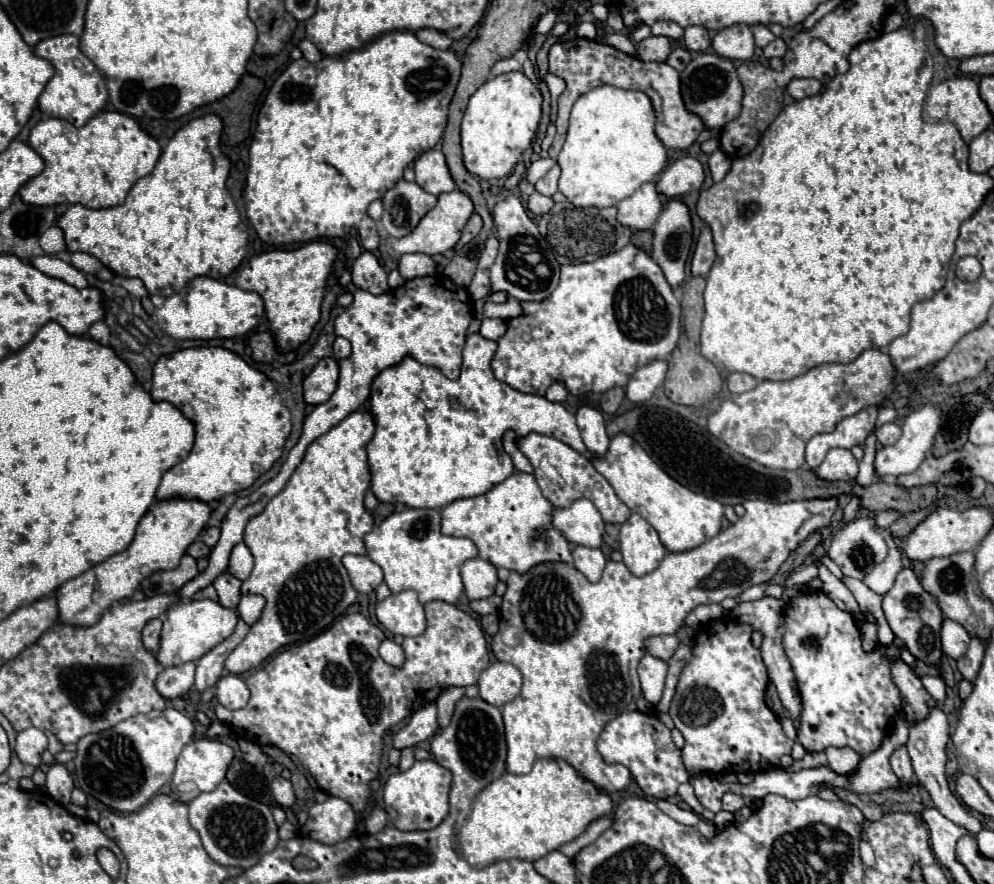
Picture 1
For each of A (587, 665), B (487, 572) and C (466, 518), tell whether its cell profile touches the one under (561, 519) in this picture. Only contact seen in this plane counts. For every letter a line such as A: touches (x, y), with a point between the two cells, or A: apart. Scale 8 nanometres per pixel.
A: apart
B: apart
C: touches (559, 530)

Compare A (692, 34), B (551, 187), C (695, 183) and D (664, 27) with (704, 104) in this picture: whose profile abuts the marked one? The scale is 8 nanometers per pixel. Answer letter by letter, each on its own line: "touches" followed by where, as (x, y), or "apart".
A: touches (700, 51)
B: apart
C: apart
D: apart

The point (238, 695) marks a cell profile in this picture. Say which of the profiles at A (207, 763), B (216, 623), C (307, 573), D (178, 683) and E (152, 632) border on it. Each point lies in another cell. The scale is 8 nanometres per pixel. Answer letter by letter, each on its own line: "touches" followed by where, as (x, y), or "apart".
A: apart
B: apart
C: touches (234, 673)
D: apart
E: apart

